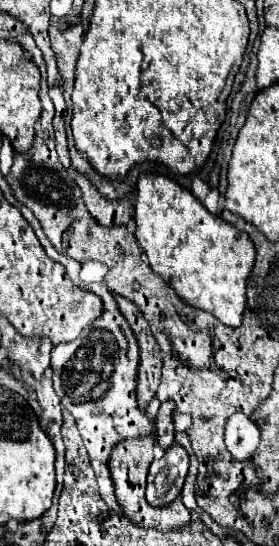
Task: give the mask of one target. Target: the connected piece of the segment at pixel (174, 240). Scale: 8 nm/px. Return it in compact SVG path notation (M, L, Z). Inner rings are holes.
M142 175L138 179L136 189L136 239L148 255L152 271L160 275L186 305L212 313L218 321L222 321L228 327L240 327L246 311L246 279L256 259L256 249L250 237L234 225L226 223L220 215L212 215L188 189L180 187L166 175Z

